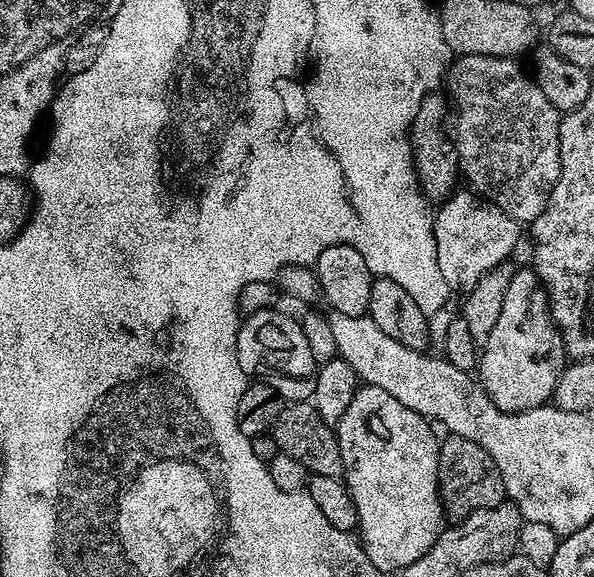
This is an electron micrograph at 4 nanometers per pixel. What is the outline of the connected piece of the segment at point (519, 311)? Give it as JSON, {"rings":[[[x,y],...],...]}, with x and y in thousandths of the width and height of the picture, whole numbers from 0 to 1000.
{"rings":[[[897,463],[872,464],[855,489],[855,503],[848,510],[848,530],[842,537],[842,553],[828,565],[828,579],[822,579],[822,593],[808,610],[808,664],[820,683],[845,714],[886,714],[892,707],[914,705],[931,688],[933,671],[943,648],[953,640],[956,619],[953,601],[933,553],[926,542],[926,515],[919,499],[906,484]]]}

